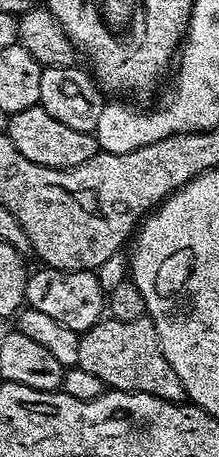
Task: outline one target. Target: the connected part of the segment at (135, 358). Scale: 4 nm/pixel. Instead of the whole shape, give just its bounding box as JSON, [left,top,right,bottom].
[79,317,187,402]

